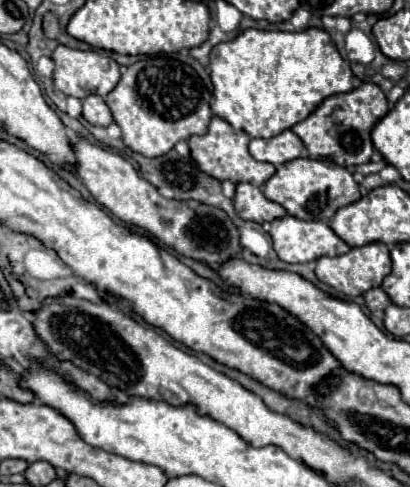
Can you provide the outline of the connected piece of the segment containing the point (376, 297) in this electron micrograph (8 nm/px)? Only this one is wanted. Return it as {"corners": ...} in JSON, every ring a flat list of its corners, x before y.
{"corners":[[371,288,367,294,365,294,365,302,367,302,367,308,373,312,373,310,385,310,391,300,389,296,383,292,383,288]]}

